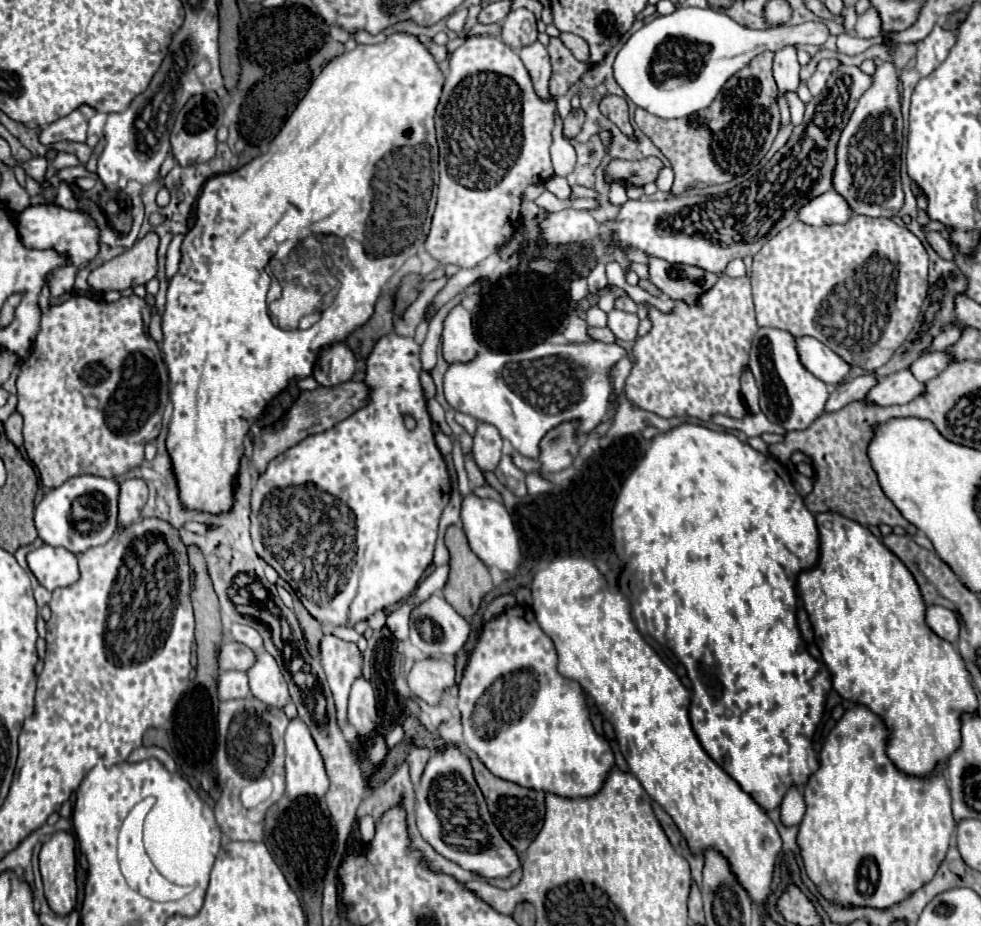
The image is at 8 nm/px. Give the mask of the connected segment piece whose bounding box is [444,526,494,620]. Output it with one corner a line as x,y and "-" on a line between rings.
450,526
446,530
446,546
448,546
452,558
450,558
450,578
448,578
446,586
444,586
444,598
460,616
464,616
466,620
472,620
474,614
480,608
482,598
486,594
490,594
492,588
494,588
490,572
480,562
480,558
470,550
470,544
466,540
466,534
464,534
462,526

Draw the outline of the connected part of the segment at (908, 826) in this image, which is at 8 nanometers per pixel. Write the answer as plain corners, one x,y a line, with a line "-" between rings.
854,706
828,734
820,752
820,768
804,786
806,814
796,842
808,878
828,902
838,906
870,906
888,910
890,906
910,898
912,892
934,878
956,828
942,768
938,766
930,778
914,778
898,772
886,756
886,736
886,726
876,714
866,706

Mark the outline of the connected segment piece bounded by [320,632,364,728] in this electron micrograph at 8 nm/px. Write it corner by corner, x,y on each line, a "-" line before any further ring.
324,632
324,638
320,642
320,660
338,708
338,724
344,728
348,724
346,722
348,694
354,680
362,676
364,656
354,642
346,642
336,638
332,632

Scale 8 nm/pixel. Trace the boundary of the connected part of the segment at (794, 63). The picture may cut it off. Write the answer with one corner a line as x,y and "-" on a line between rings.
786,46
774,56
774,80
778,84
780,94
796,92
800,84
800,64
796,58
796,48

